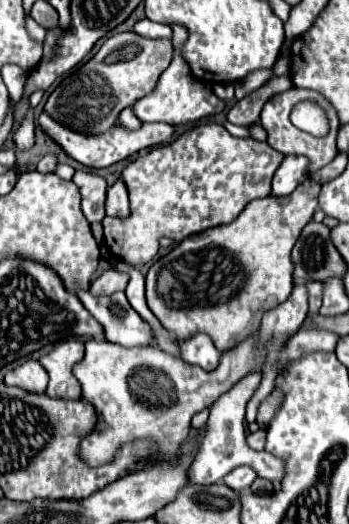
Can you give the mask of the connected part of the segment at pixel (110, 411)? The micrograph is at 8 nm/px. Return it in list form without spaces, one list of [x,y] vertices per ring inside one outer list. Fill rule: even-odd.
[[[260,329],[229,352],[223,352],[219,366],[211,372],[183,364],[159,348],[117,348],[117,344],[107,344],[105,340],[89,340],[83,362],[73,368],[81,384],[81,398],[87,400],[97,414],[95,428],[79,444],[83,462],[93,468],[109,464],[121,446],[149,438],[155,440],[157,450],[139,464],[175,464],[175,460],[179,460],[179,446],[189,434],[191,418],[203,408],[209,408],[245,374],[259,368],[259,336]]]

